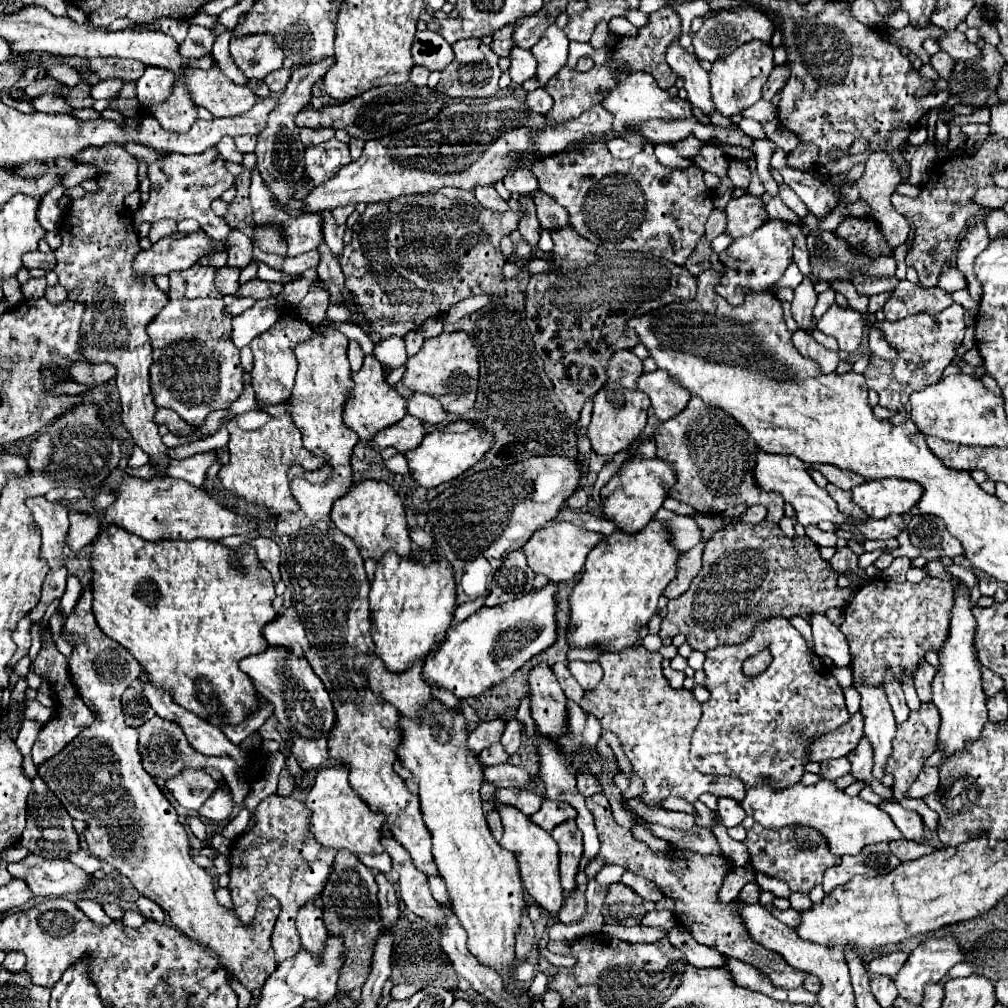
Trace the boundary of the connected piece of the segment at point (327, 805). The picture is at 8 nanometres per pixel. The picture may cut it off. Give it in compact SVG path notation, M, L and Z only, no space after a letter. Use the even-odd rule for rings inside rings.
M341 764L325 766L317 772L315 784L313 784L311 792L307 794L305 806L311 810L309 828L315 836L315 840L323 848L333 848L333 850L343 848L355 856L359 856L359 854L377 856L383 852L383 846L379 844L379 830L381 830L385 818L383 818L383 814L371 812L367 808L367 804L363 800L359 800L359 796L353 794L353 790L347 782L347 768L343 768Z

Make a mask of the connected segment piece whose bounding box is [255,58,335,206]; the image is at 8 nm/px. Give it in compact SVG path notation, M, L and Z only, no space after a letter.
M325 58L325 60L315 60L315 62L307 64L307 66L295 68L293 74L291 74L291 80L287 82L287 92L283 92L277 98L275 112L269 114L267 126L257 136L255 154L257 154L261 176L267 182L269 190L273 192L273 196L283 202L283 206L295 194L295 190L291 186L295 182L299 182L303 178L303 174L305 174L305 164L303 164L303 150L305 150L305 146L299 140L299 128L295 124L295 116L309 104L311 88L315 84L315 80L323 78L323 74L333 66L333 62L335 62L333 58Z

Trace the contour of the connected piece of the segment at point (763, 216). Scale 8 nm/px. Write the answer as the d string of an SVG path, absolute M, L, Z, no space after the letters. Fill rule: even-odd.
M745 192L741 198L731 198L725 208L725 216L727 216L727 226L723 234L731 238L747 236L769 220L767 212L759 204L759 198L749 192Z

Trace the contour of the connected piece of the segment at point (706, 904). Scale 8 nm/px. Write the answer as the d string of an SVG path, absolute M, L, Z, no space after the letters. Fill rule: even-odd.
M597 792L597 794L589 796L585 800L585 804L595 818L595 828L599 832L599 840L601 840L599 856L595 856L595 860L591 860L589 874L585 874L589 880L595 876L595 872L599 872L599 868L603 868L607 864L619 864L619 866L627 868L629 872L639 874L639 876L655 882L665 896L673 898L675 900L675 912L673 914L691 932L691 936L699 944L715 948L729 958L737 958L737 960L743 960L747 964L753 964L765 978L771 980L773 986L799 988L803 984L803 980L807 976L805 972L791 968L777 952L771 952L771 950L759 946L757 942L753 942L749 938L745 926L741 924L737 908L733 908L731 904L727 904L727 906L717 904L717 890L723 882L723 876L731 870L731 864L723 856L701 856L701 854L685 852L685 860L683 860L683 868L681 868L679 864L671 862L669 858L655 854L643 842L635 840L633 834L627 828L619 826L613 820L611 806L609 806L603 792Z

